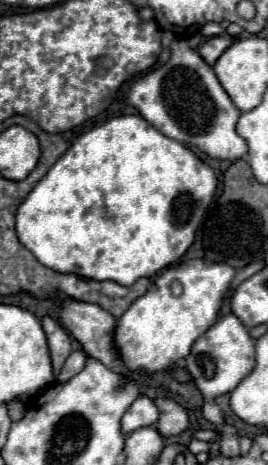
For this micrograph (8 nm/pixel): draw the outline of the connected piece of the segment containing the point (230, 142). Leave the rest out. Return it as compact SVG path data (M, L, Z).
M176 38L170 48L172 56L164 66L150 70L130 86L130 106L134 106L146 120L150 120L154 128L166 132L166 136L182 140L182 144L190 144L210 158L242 158L246 154L246 140L236 134L240 110L232 104L230 96L220 86L214 70L198 56L196 50L186 44L186 40Z

